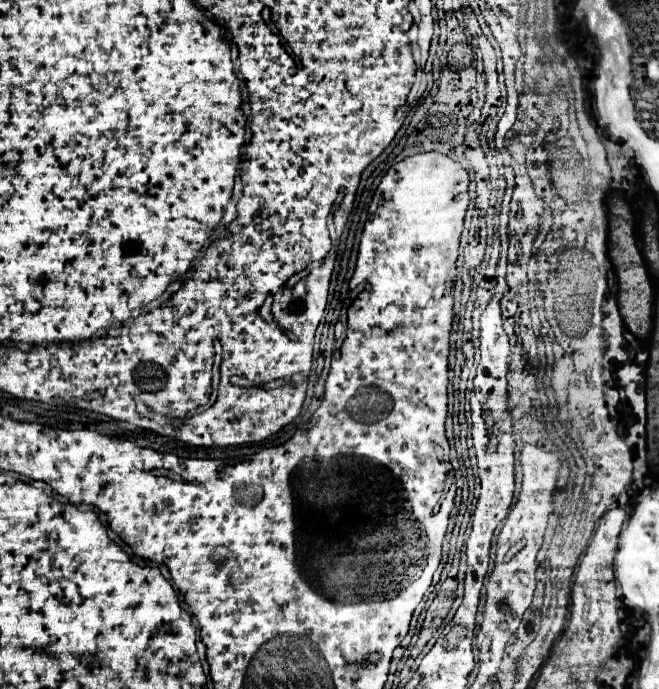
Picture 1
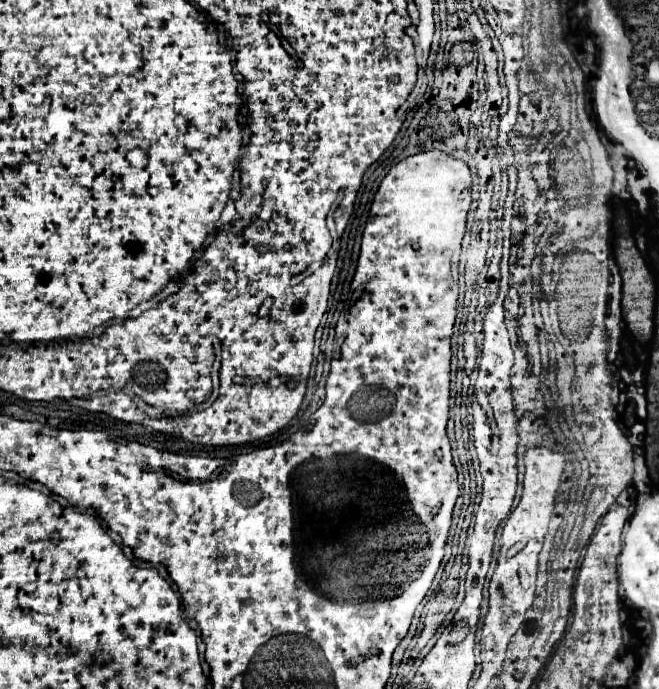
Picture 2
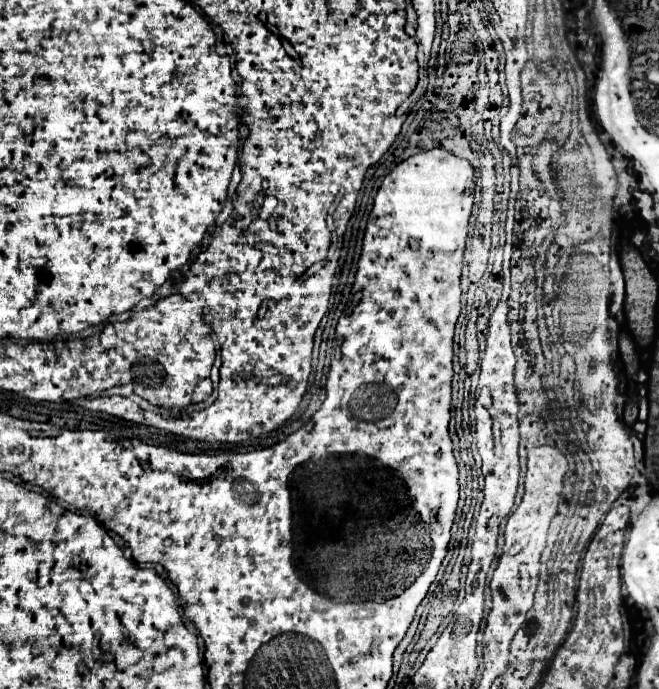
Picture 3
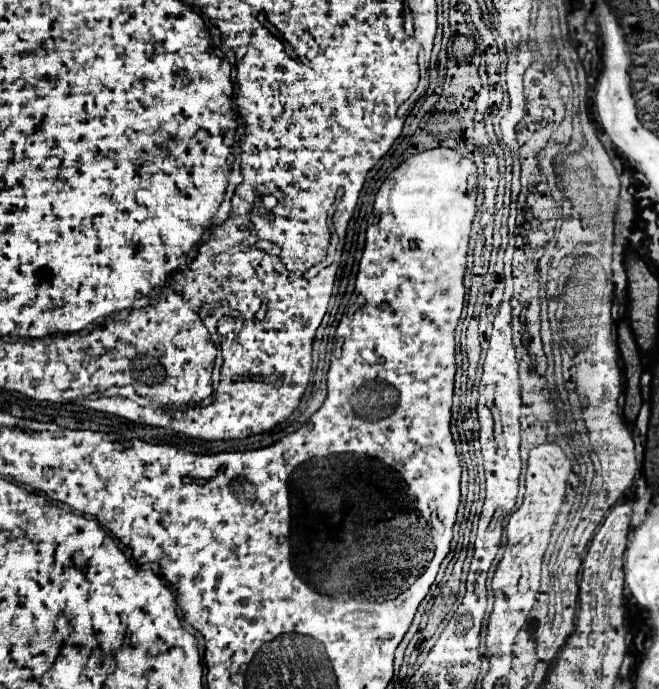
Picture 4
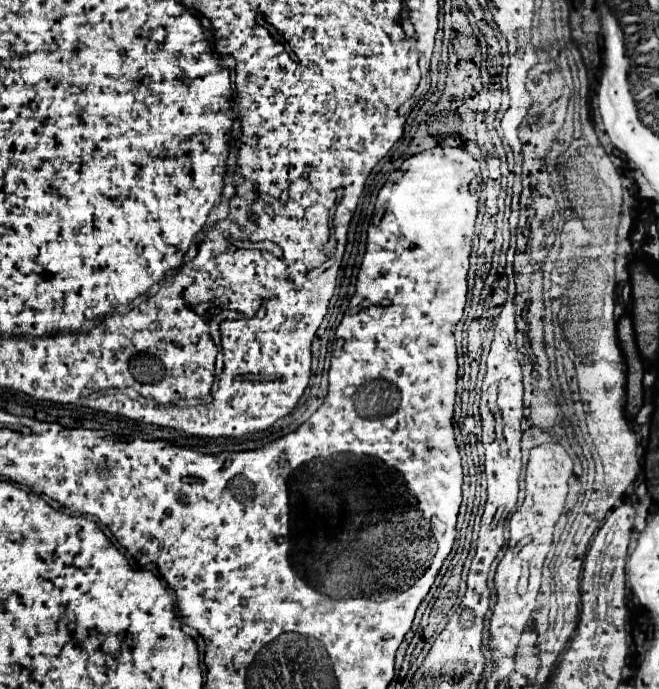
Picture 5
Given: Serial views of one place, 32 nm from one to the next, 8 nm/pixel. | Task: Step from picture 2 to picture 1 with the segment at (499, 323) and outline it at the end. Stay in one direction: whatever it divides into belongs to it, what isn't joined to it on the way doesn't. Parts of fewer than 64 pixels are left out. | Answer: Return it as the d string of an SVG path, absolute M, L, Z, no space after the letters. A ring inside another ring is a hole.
M496 292L492 302L486 306L480 318L480 372L486 370L504 370L492 372L490 378L506 378L510 364L510 344L508 336L502 328L502 312L500 312L502 292Z

